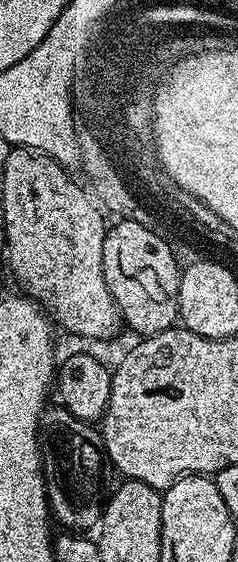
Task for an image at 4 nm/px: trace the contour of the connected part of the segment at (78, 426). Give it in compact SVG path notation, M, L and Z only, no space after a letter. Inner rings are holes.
M63 407L45 408L40 417L40 455L44 458L44 486L48 496L48 508L51 516L64 524L68 531L88 531L91 527L99 526L100 515L104 512L106 489L104 493L104 465L106 469L106 454L104 439L99 428L89 422L70 415Z

